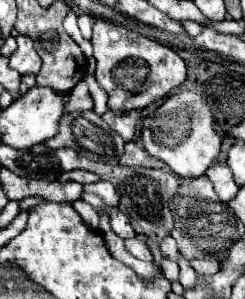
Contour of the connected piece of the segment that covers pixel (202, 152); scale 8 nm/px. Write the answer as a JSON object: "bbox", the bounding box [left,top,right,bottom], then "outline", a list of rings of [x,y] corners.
{"bbox":[142,91,222,179],"outline":[[[180,91],[168,97],[154,113],[144,119],[142,143],[148,155],[166,163],[166,167],[178,177],[194,179],[206,173],[220,153],[222,137],[214,129],[214,117],[202,95],[194,91]]]}

